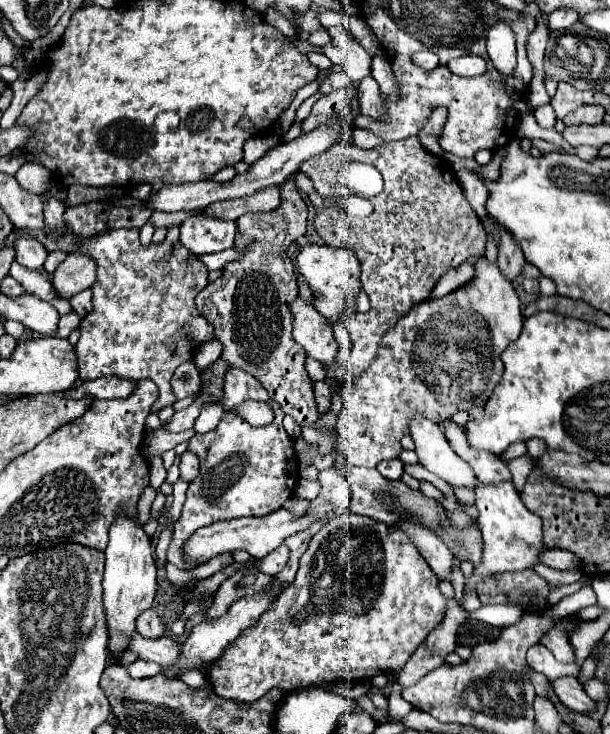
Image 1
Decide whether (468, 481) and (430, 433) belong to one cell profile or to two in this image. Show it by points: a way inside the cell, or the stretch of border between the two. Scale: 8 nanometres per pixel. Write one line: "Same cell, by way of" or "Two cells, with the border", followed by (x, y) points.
Same cell, by way of (446, 457)

